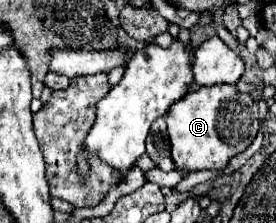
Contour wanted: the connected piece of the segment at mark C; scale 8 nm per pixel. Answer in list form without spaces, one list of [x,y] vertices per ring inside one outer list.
[[[212,85],[188,91],[174,107],[170,107],[168,117],[168,137],[170,153],[176,169],[180,171],[222,171],[228,161],[242,153],[258,133],[258,105],[256,101],[240,93],[234,85]]]

